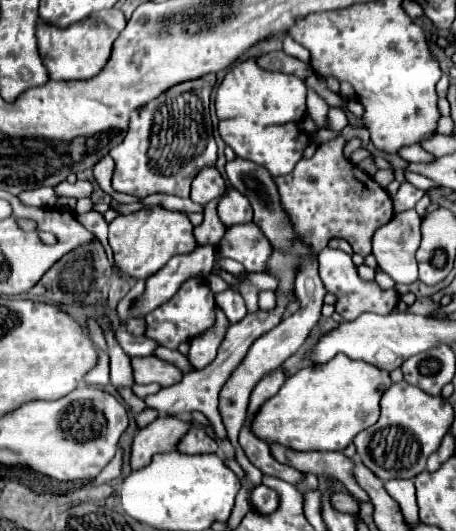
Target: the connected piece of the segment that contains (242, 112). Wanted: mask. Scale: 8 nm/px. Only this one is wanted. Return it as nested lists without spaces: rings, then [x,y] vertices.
[[[247,58],[227,70],[223,82],[217,88],[215,108],[219,120],[245,116],[251,122],[263,126],[301,122],[305,118],[305,82],[283,72],[269,72],[257,64],[257,58]]]

